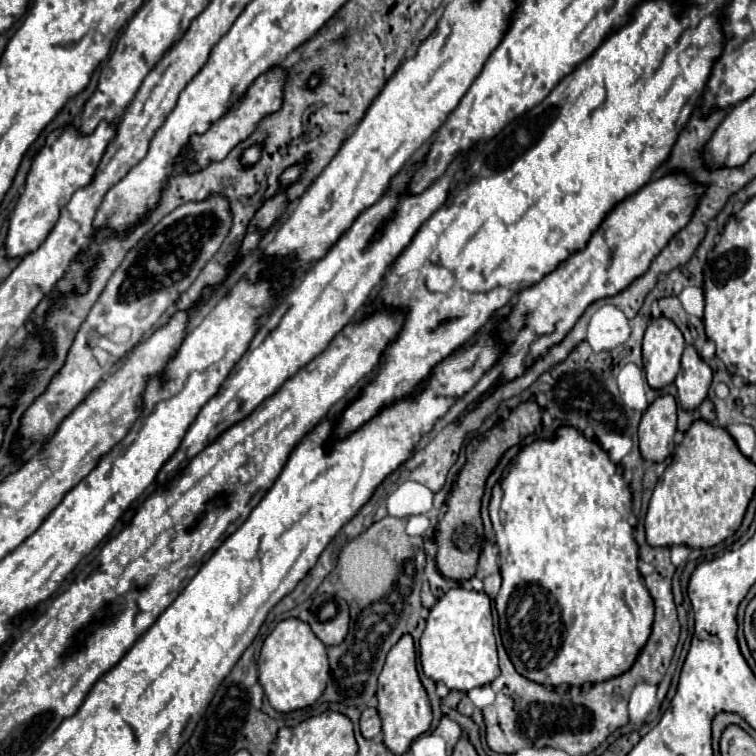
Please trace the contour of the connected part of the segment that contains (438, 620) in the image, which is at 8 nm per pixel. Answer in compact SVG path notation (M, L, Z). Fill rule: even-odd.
M451 588L437 600L421 636L423 672L435 682L445 682L449 690L471 690L493 682L501 670L497 664L497 644L491 620L491 600L485 592Z

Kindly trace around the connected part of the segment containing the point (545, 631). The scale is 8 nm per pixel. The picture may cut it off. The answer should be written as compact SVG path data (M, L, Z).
M561 426L555 430L553 438L531 442L519 450L515 460L511 460L507 474L493 487L488 509L491 522L493 522L493 530L497 536L501 576L503 576L501 590L495 600L497 612L499 612L499 632L501 632L503 646L515 670L533 682L551 684L551 686L585 684L585 682L595 684L595 682L609 680L629 670L629 664L633 664L633 660L637 658L637 652L645 646L645 640L649 638L651 624L653 624L653 600L637 570L639 546L633 538L633 526L629 522L631 520L631 490L623 480L619 464L611 462L609 454L599 446L599 442L587 440L583 432L579 432L573 426Z

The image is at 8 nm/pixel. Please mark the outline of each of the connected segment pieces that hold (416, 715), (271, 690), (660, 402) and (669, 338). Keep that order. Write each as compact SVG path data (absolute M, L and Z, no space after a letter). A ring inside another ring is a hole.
M403 634L399 642L389 650L385 658L385 666L379 674L379 686L377 686L377 710L383 720L383 742L391 752L405 752L409 744L421 734L427 732L431 726L431 704L427 698L427 692L419 680L417 674L417 662L415 662L415 646L413 638L409 634Z
M299 618L281 620L273 632L265 638L259 654L259 684L269 698L269 704L279 712L291 712L305 706L311 706L329 680L329 662L327 650L307 622Z
M661 394L643 412L643 418L641 418L641 424L639 424L639 450L641 450L641 456L645 460L663 462L673 452L675 432L677 432L677 404L675 404L675 398L671 394Z
M665 316L649 322L643 338L643 364L651 388L665 388L679 372L685 340L681 330Z

